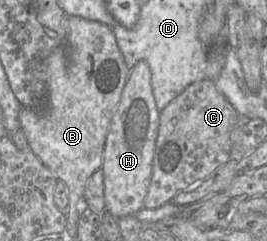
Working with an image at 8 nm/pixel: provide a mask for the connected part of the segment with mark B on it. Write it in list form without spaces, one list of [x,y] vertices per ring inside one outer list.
[[[66,16],[65,44],[48,58],[46,94],[38,108],[21,107],[22,129],[29,148],[68,189],[68,209],[78,212],[91,175],[101,168],[105,142],[114,111],[130,69],[106,24],[79,16]]]

